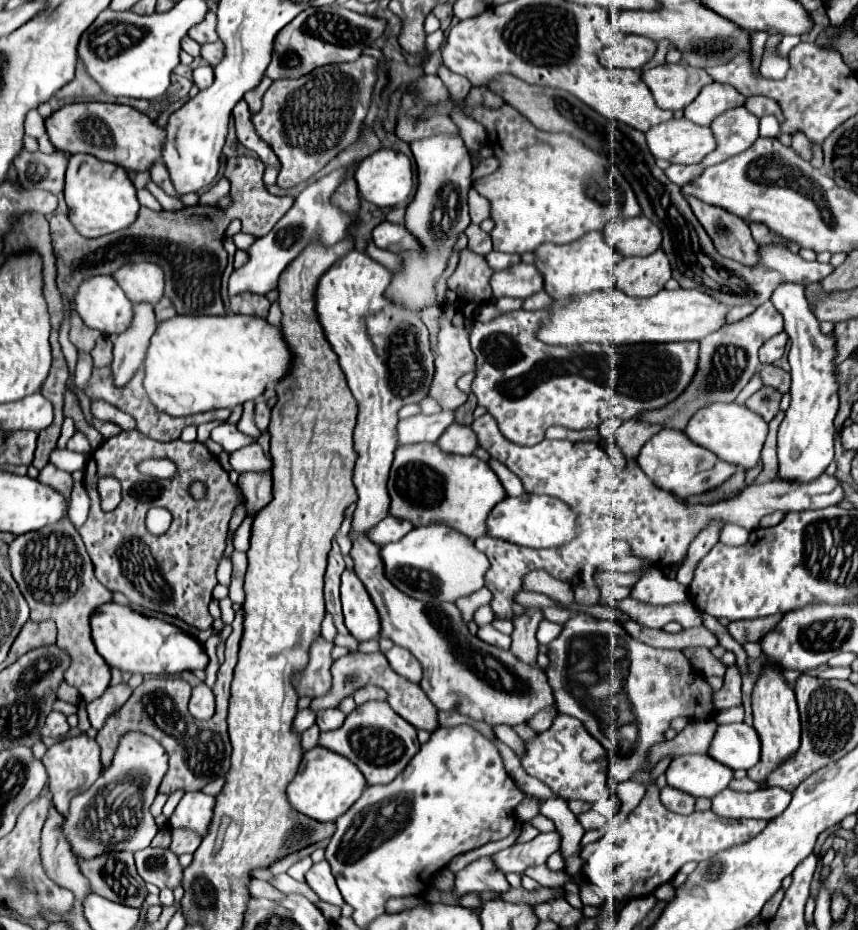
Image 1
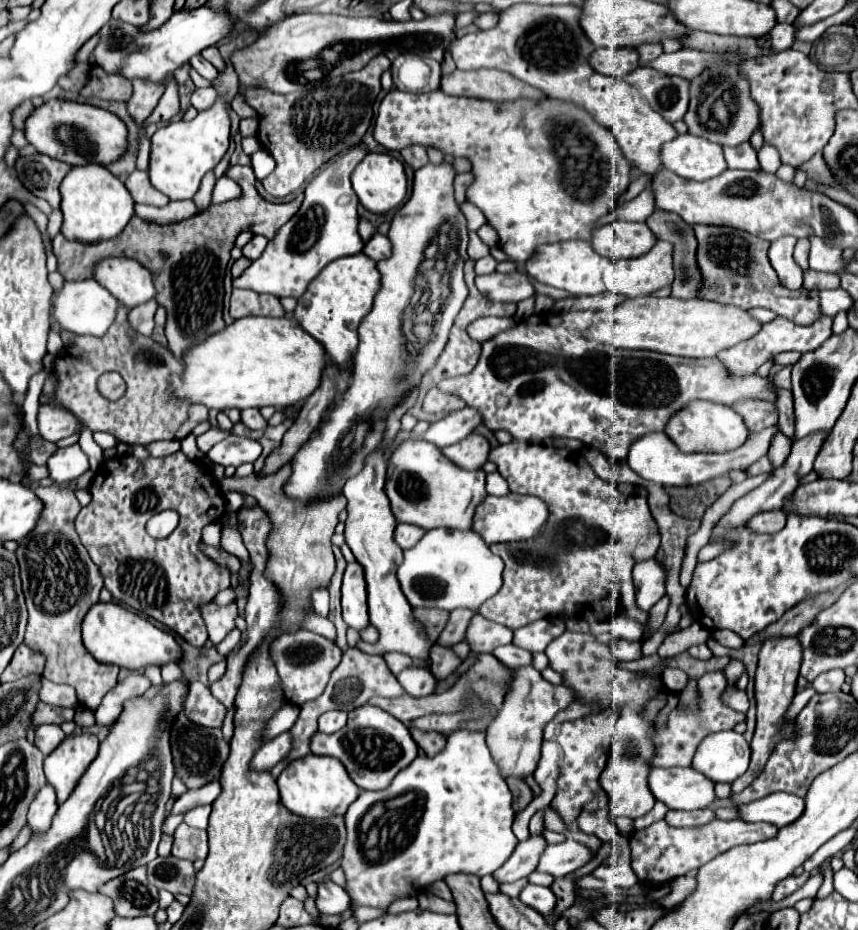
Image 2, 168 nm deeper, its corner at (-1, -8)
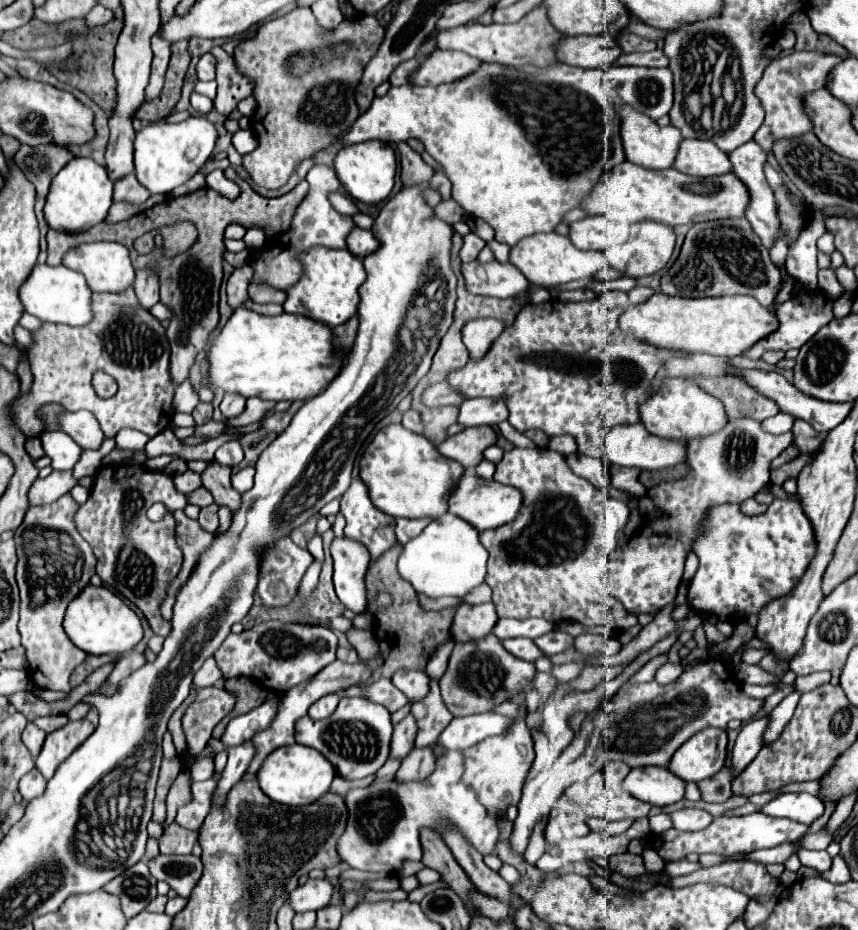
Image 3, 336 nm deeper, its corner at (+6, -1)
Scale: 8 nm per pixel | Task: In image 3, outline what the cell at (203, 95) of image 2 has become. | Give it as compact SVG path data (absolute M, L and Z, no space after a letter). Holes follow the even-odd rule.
M192 92L190 102L192 102L192 108L194 108L198 114L202 114L202 116L206 116L206 114L212 110L212 100L206 98L206 96L202 96L202 94L198 94L198 92Z

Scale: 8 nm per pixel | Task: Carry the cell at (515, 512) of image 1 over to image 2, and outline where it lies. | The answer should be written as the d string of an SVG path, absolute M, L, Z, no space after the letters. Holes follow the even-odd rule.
M509 493L505 497L493 497L489 495L479 509L475 511L473 519L473 531L479 533L485 543L511 543L511 541L529 541L539 535L539 529L547 523L549 509L547 503L543 503L539 497L533 495L517 495Z

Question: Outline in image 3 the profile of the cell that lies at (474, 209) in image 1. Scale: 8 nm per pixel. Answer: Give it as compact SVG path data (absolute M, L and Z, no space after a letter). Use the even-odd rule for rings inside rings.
M452 198L446 200L446 202L440 202L440 204L434 208L434 214L440 216L440 218L442 218L444 222L448 222L448 224L456 224L456 222L460 222L460 220L466 218L466 212L460 210L460 206L456 206L456 202L454 202Z

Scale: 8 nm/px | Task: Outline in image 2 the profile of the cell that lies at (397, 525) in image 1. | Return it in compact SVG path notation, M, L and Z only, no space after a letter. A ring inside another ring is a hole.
M399 523L397 529L395 529L395 543L397 543L401 549L409 549L409 547L413 547L423 535L425 535L425 531L419 529L417 525Z

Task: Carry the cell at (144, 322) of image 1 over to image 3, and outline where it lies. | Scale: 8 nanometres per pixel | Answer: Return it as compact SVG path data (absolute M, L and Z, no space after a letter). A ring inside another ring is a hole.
M148 268L136 270L134 290L136 290L140 306L152 308L158 302L158 288L160 288L160 282L158 282L156 274L152 274L152 270L148 270Z

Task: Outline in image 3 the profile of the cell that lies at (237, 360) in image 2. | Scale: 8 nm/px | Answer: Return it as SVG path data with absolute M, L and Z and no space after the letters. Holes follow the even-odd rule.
M244 306L236 308L222 332L212 342L208 350L210 360L210 382L220 386L226 392L238 392L246 398L258 396L264 400L310 400L320 394L328 382L340 372L348 354L344 358L334 358L336 350L332 350L332 328L324 326L324 322L316 322L308 316L294 316L294 314L280 314L280 316L262 316Z

